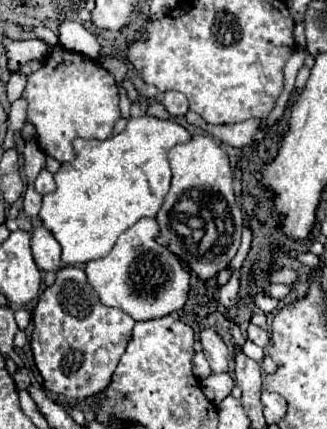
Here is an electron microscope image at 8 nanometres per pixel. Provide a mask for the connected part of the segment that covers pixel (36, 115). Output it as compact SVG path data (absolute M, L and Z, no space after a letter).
M63 48L49 50L47 58L43 60L43 66L27 78L23 98L29 104L27 124L33 124L35 130L37 130L39 148L47 156L53 156L55 160L59 160L61 164L63 162L73 162L73 140L75 138L107 140L113 132L113 124L119 120L119 90L117 90L115 78L97 60L91 60L83 54L63 50Z

